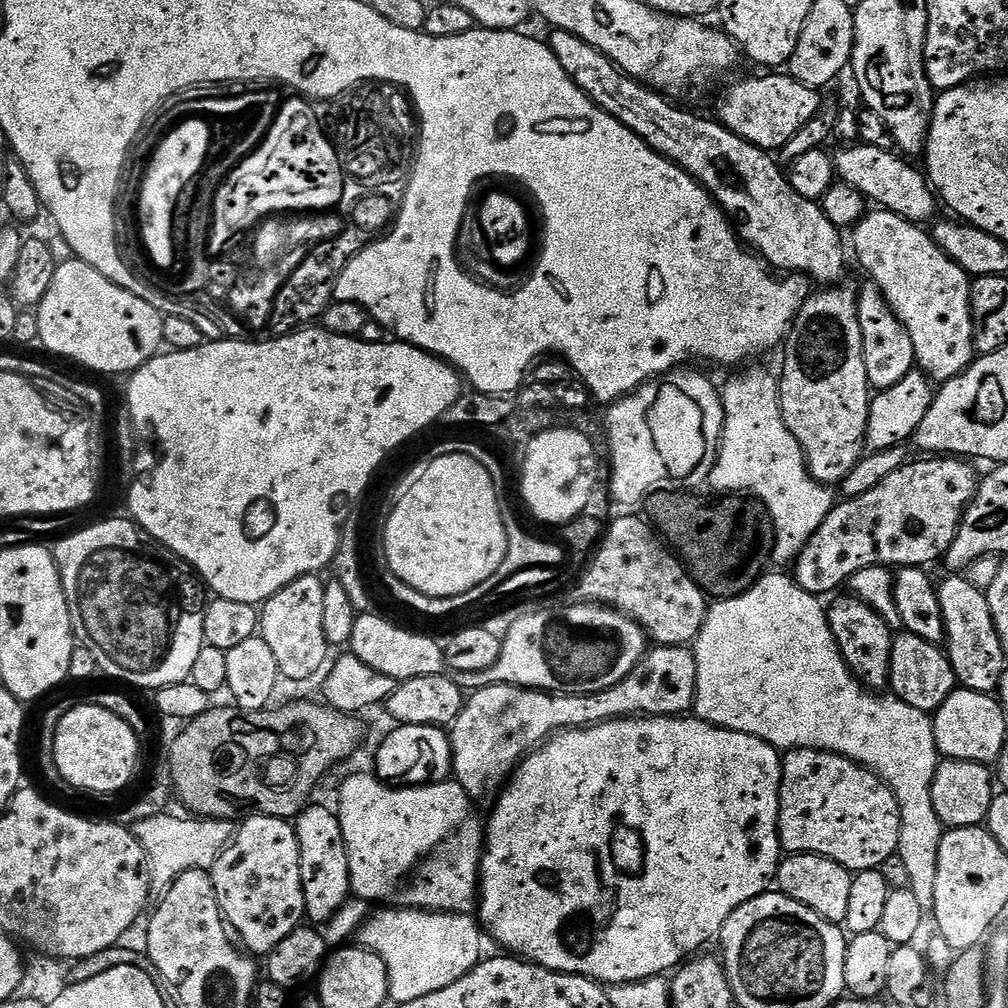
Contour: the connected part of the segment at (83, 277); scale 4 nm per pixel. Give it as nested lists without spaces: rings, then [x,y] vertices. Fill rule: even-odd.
[[[75,258],[56,265],[54,282],[50,282],[50,290],[46,292],[34,313],[40,331],[40,344],[44,343],[54,355],[77,360],[96,372],[131,374],[157,355],[164,344],[164,317],[158,310],[154,310],[154,306],[150,306],[150,302],[134,298],[130,290],[110,282],[110,278],[98,274],[94,266]]]

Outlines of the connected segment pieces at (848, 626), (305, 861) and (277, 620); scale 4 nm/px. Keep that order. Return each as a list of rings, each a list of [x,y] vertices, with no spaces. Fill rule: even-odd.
[[[837,595],[831,605],[827,605],[830,630],[840,647],[842,658],[847,662],[852,675],[869,690],[884,690],[889,687],[890,650],[892,649],[893,629],[889,628],[883,618],[874,609],[866,606],[866,602],[857,596]]]
[[[309,806],[295,817],[300,847],[300,873],[304,887],[304,910],[309,921],[327,922],[344,907],[350,896],[350,866],[339,815],[328,808]]]
[[[319,575],[303,576],[290,582],[278,594],[265,600],[260,612],[259,635],[270,646],[285,681],[308,680],[320,667],[325,667],[330,645],[324,615],[326,614],[325,581]]]

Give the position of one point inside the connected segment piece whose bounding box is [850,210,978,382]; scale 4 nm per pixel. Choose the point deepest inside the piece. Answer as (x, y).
(928, 291)

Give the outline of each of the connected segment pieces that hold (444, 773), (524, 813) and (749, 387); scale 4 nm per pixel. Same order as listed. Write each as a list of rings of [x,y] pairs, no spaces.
[[[402,724],[393,729],[376,752],[374,772],[377,777],[396,786],[435,784],[449,779],[452,771],[452,742],[445,729],[435,728],[432,724]]]
[[[643,715],[639,718],[605,720],[603,724],[586,728],[570,728],[553,735],[520,761],[491,805],[492,817],[486,820],[486,843],[480,857],[478,920],[483,931],[487,935],[489,932],[504,947],[501,949],[505,953],[538,964],[541,969],[550,972],[565,972],[573,978],[595,980],[600,986],[633,984],[651,976],[671,973],[677,965],[696,954],[691,952],[698,951],[707,940],[715,941],[724,929],[726,918],[730,918],[738,906],[769,891],[782,859],[781,753],[762,738],[719,728],[699,718],[684,719],[688,718],[683,715]]]
[[[745,367],[743,370],[740,370],[745,370],[745,372],[738,373],[737,376],[734,377],[733,380],[725,386],[725,388],[722,388],[722,399],[724,402],[724,429],[722,430],[722,434],[720,435],[720,453],[718,453],[716,456],[716,464],[712,467],[712,473],[708,475],[708,484],[710,485],[710,488],[713,488],[713,490],[716,491],[713,492],[716,494],[747,494],[749,497],[759,500],[760,503],[768,509],[768,513],[770,514],[770,518],[772,519],[772,525],[776,528],[776,545],[772,547],[771,559],[773,561],[777,560],[777,562],[780,564],[791,565],[793,561],[795,561],[796,557],[799,556],[800,551],[802,551],[802,549],[806,546],[806,542],[808,541],[808,539],[812,537],[814,533],[816,533],[816,531],[818,530],[818,526],[822,526],[822,522],[824,521],[824,519],[826,519],[826,517],[828,517],[828,515],[831,514],[832,509],[834,507],[834,499],[832,500],[831,494],[828,493],[831,491],[829,491],[829,489],[825,487],[825,485],[820,484],[816,479],[814,479],[813,476],[809,474],[808,464],[804,461],[804,451],[800,449],[800,443],[796,441],[796,439],[794,438],[794,434],[790,434],[790,430],[788,429],[788,427],[786,426],[786,422],[782,418],[782,410],[780,409],[780,385],[778,383],[777,377],[775,375],[771,376],[771,374],[768,373],[767,370],[764,368],[747,368],[748,367]]]

